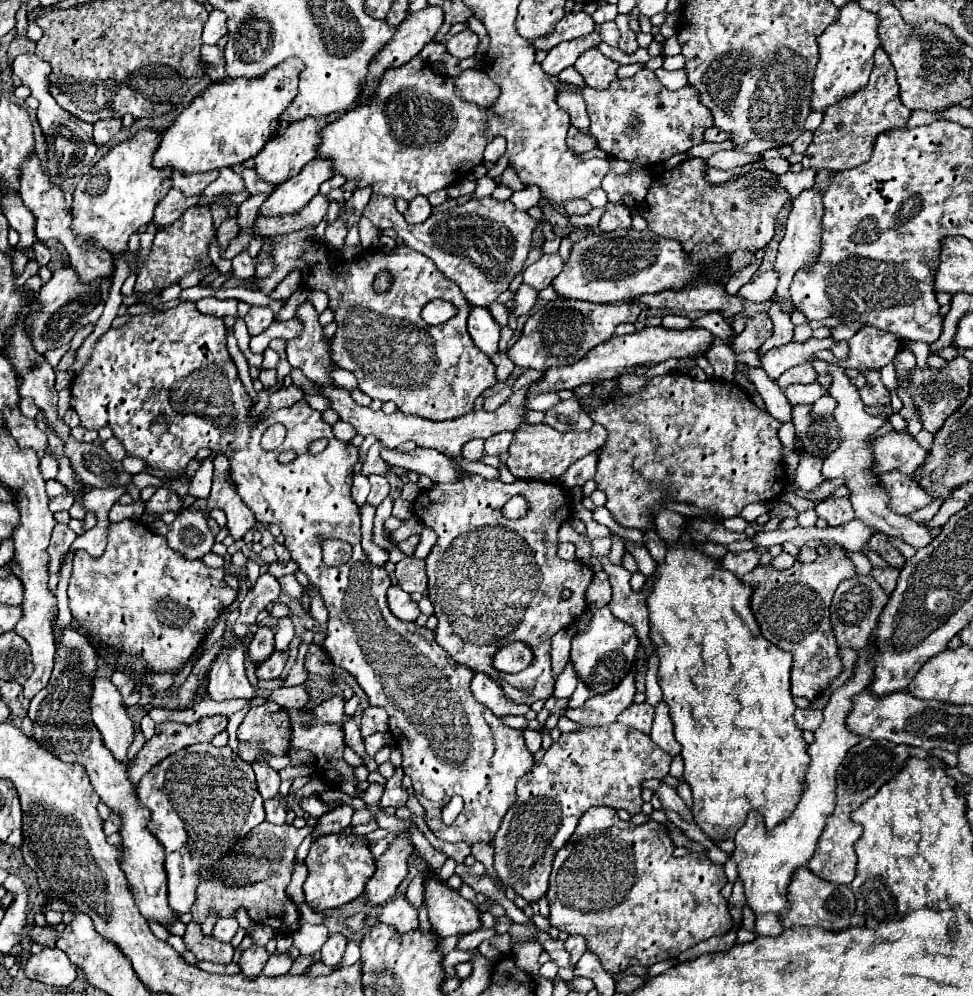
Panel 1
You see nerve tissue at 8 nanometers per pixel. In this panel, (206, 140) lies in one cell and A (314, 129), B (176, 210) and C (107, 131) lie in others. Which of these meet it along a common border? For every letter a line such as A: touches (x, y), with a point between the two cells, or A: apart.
A: touches (268, 141)
B: apart
C: apart

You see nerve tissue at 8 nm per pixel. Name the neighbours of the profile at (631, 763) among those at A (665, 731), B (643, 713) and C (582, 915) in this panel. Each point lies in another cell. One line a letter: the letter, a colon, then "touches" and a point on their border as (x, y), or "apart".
A: touches (659, 747)
B: touches (632, 727)
C: touches (570, 836)

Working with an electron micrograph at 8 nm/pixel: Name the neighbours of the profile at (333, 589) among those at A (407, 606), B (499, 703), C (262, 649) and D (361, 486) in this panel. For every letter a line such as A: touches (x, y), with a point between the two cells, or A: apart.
A: touches (390, 609)
B: touches (481, 702)
C: apart
D: touches (351, 494)

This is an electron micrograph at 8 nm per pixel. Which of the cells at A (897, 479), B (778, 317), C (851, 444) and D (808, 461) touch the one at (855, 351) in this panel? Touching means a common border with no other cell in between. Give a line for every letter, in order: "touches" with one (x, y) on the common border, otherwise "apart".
A: apart
B: apart
C: touches (840, 365)
D: apart

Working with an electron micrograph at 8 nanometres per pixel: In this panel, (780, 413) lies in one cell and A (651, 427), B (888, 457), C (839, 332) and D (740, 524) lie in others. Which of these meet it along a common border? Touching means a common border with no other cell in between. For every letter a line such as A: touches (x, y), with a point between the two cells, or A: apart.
A: touches (772, 417)
B: apart
C: apart
D: apart

